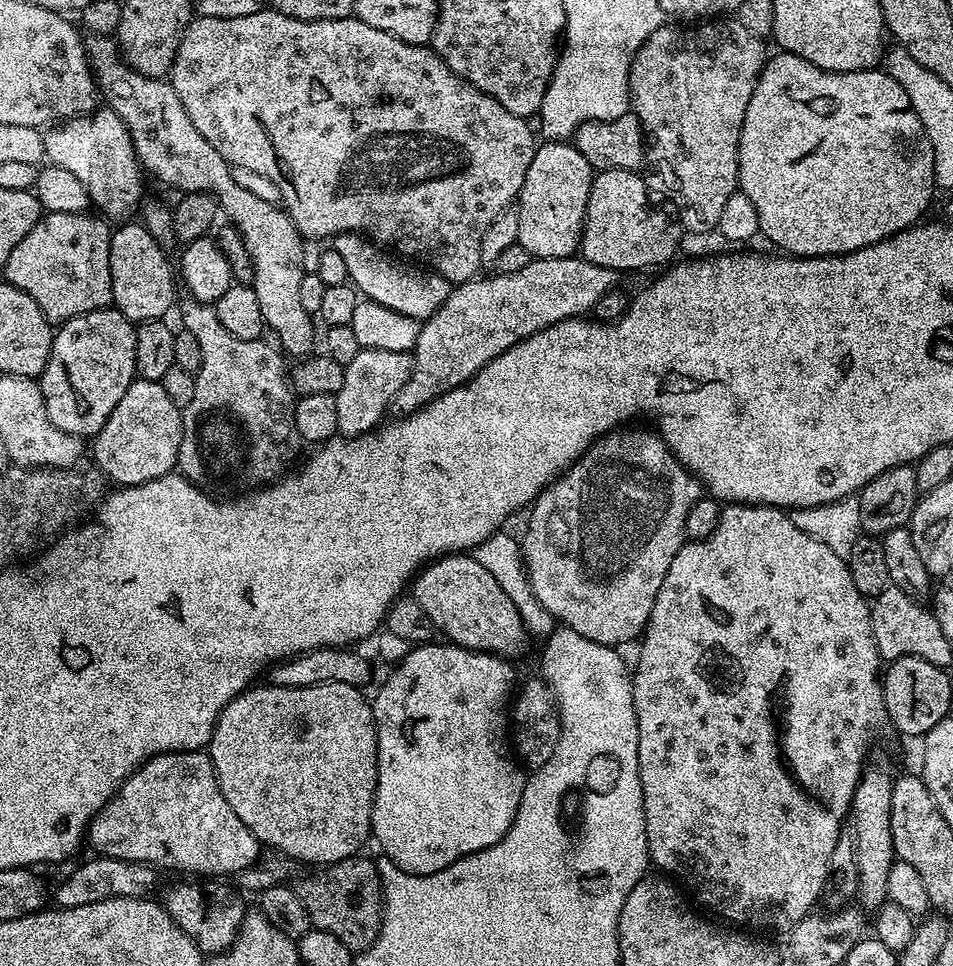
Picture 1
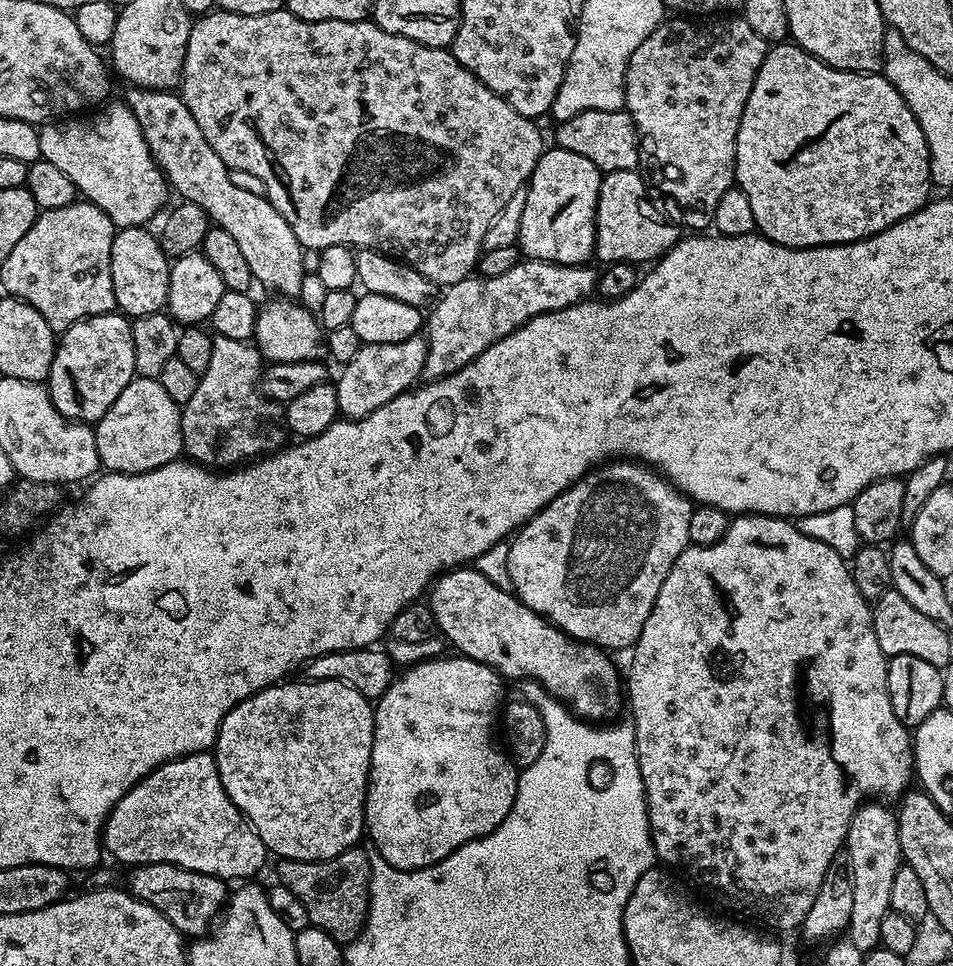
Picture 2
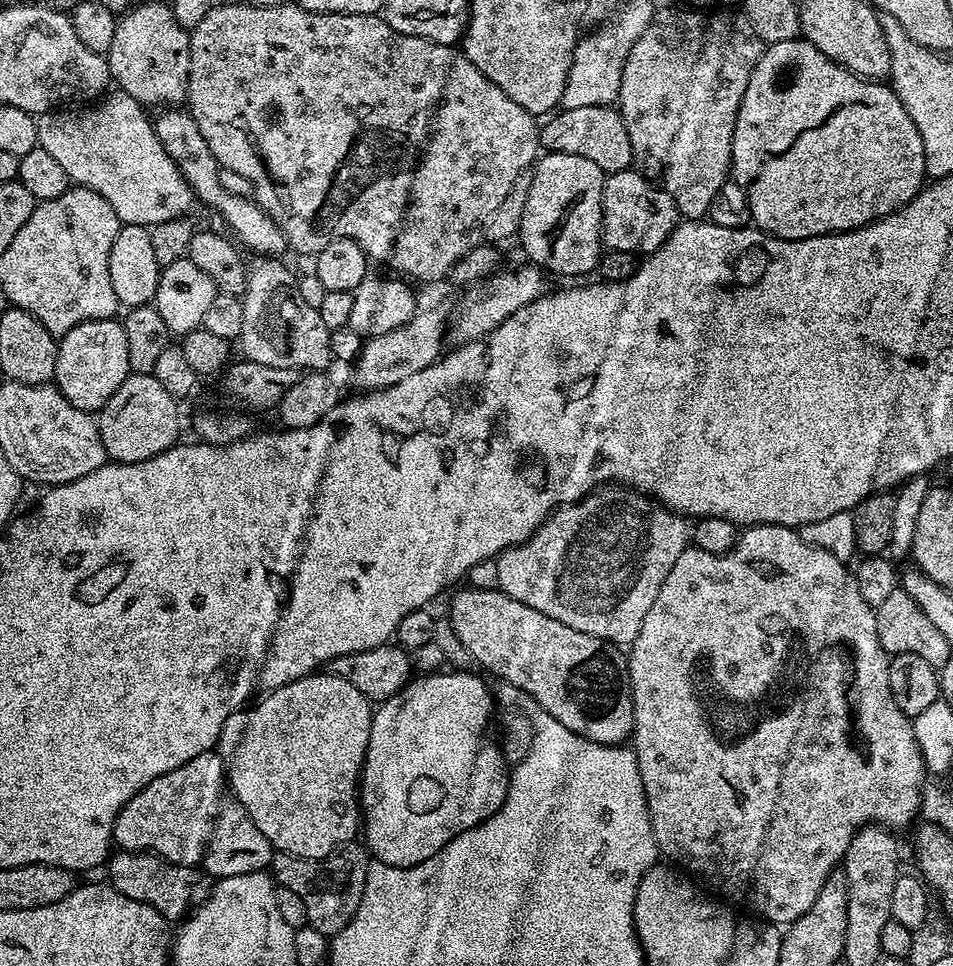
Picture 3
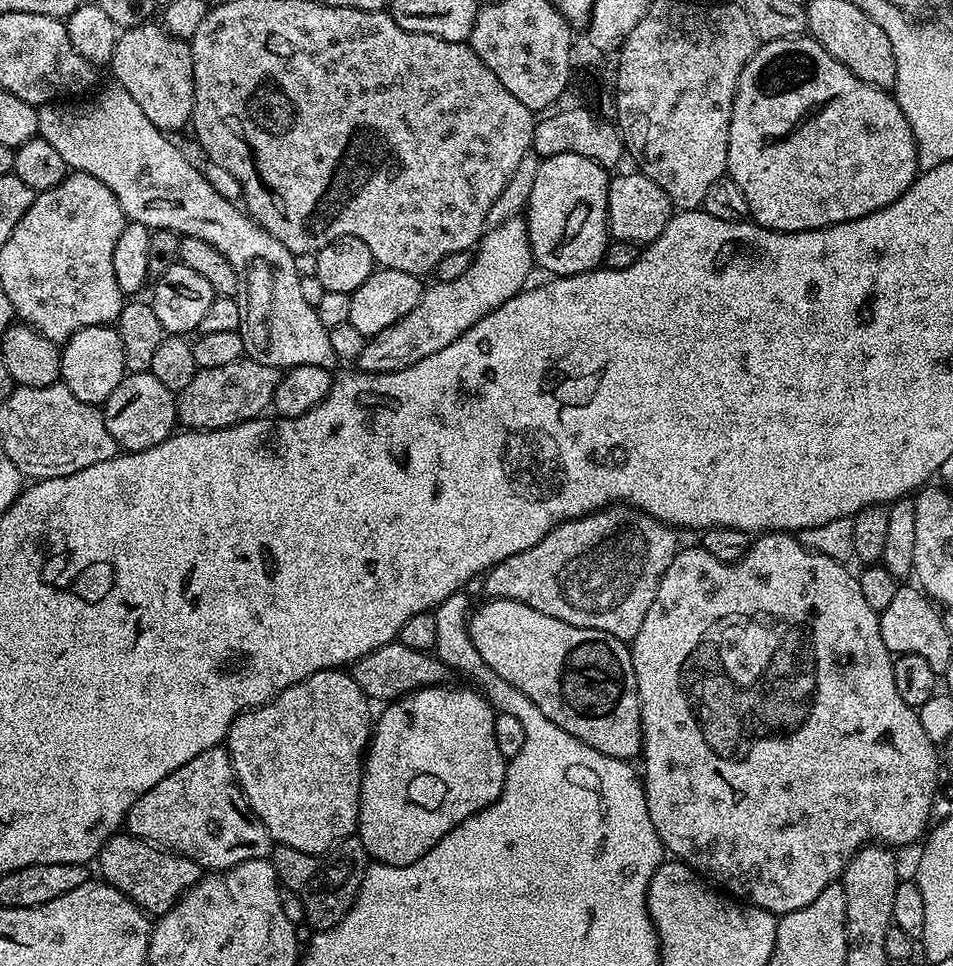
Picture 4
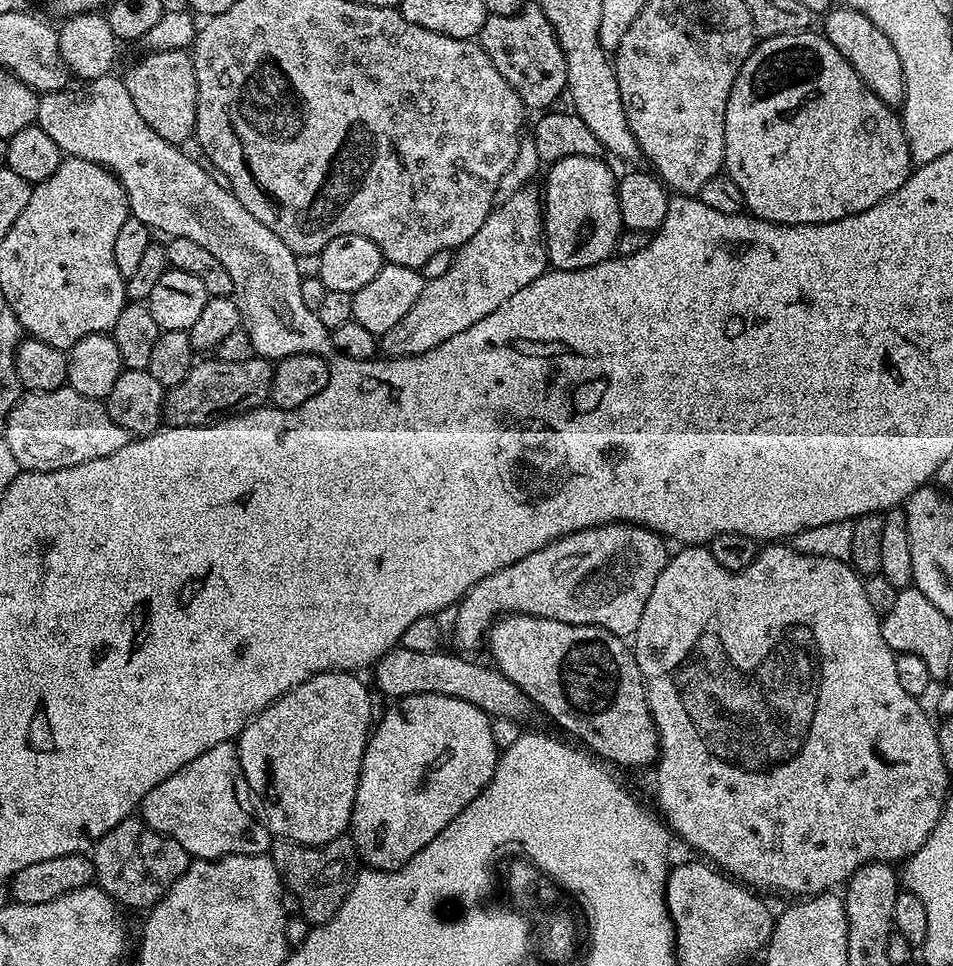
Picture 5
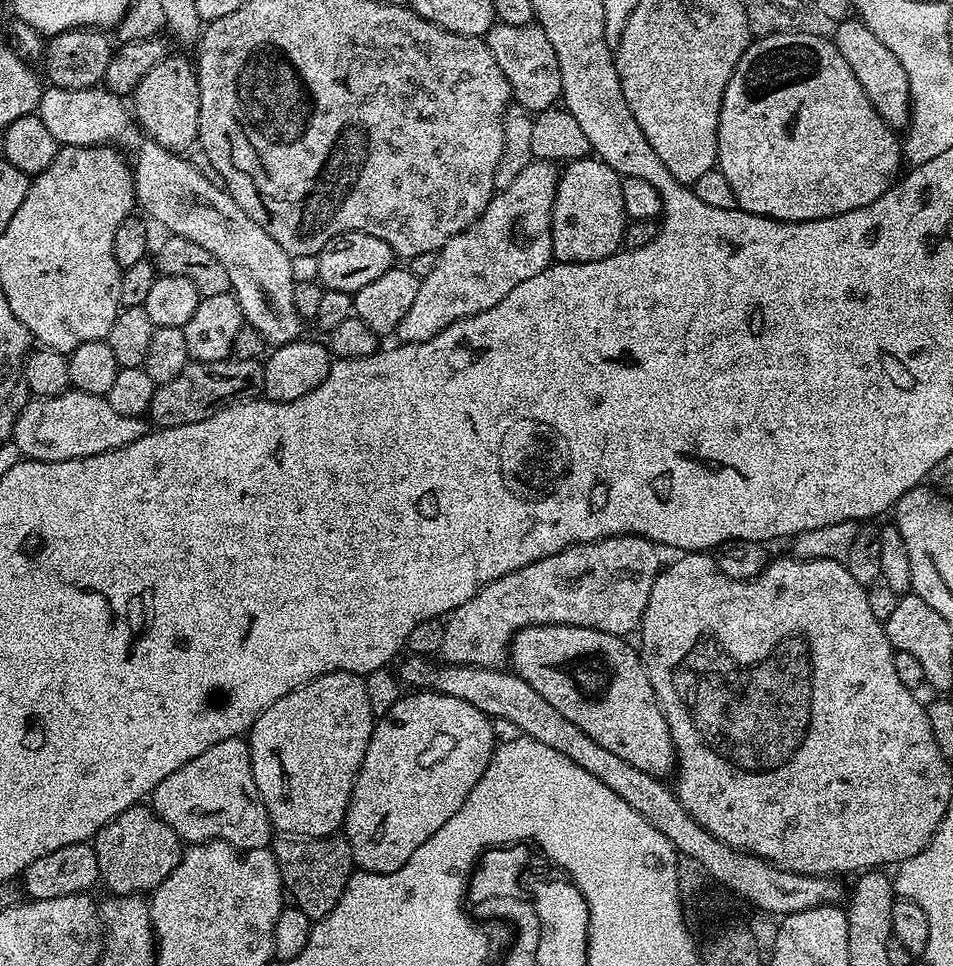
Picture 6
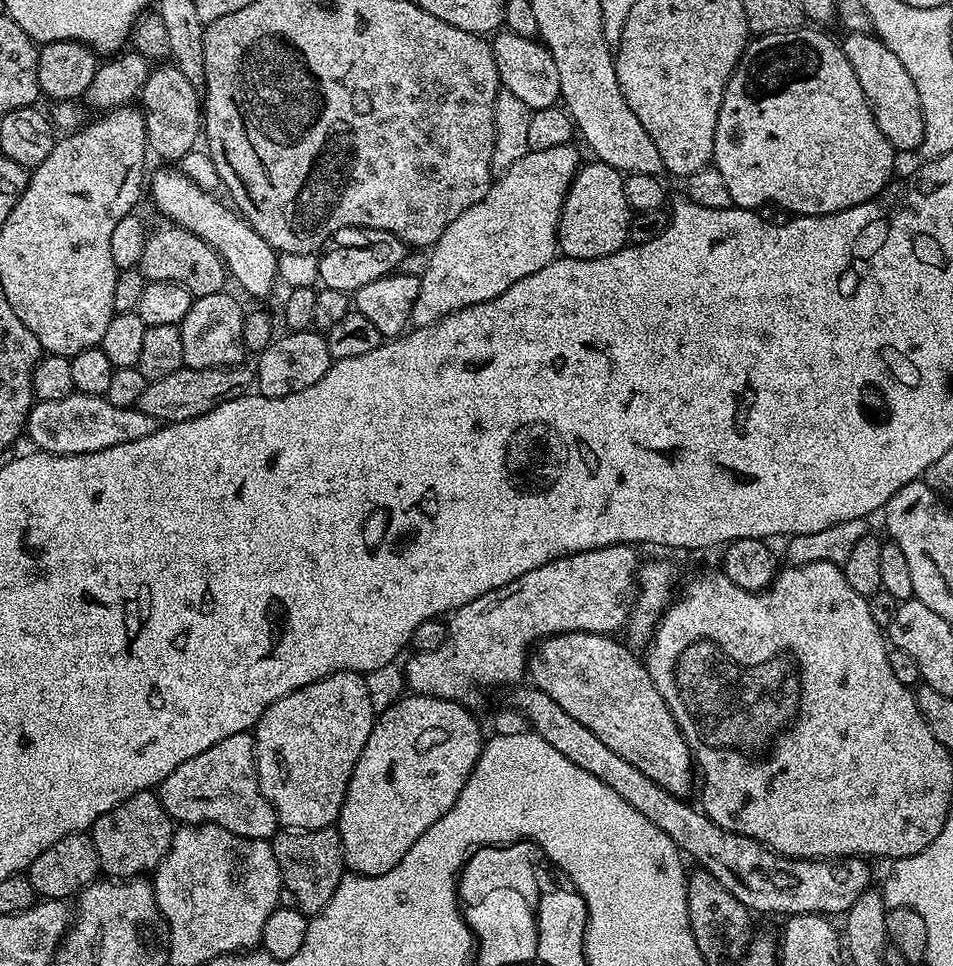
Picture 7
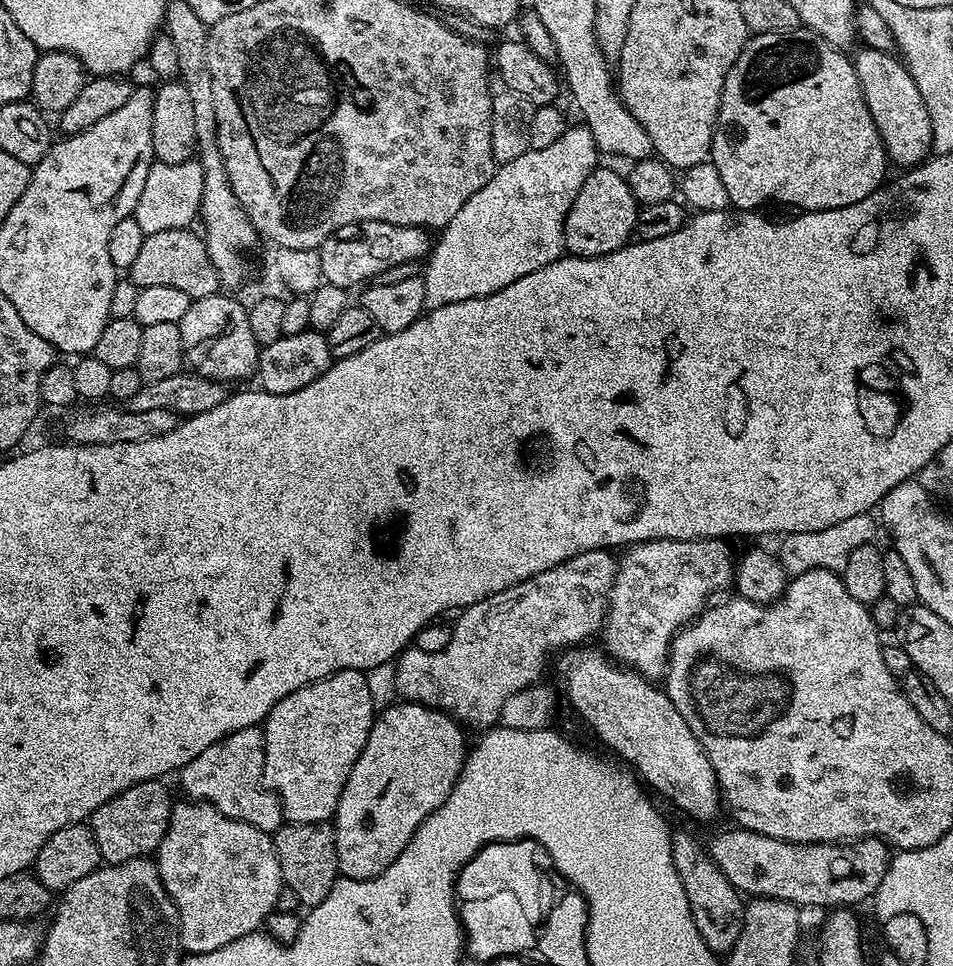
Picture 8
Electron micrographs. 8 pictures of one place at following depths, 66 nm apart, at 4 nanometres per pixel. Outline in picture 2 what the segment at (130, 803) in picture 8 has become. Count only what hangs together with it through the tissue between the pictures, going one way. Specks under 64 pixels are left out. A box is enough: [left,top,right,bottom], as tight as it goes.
[127,864,230,938]

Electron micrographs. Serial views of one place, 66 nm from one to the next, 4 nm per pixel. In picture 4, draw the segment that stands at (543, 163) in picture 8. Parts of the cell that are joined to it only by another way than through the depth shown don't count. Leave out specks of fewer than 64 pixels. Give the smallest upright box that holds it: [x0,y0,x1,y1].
[358,215,534,373]

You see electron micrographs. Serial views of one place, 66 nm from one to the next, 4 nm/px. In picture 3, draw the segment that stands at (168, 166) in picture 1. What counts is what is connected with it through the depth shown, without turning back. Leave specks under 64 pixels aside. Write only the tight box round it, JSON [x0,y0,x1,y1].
[154,110,286,258]

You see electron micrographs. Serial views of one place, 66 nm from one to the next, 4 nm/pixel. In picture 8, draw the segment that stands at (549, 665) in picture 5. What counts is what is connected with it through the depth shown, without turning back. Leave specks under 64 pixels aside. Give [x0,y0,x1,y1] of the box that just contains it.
[559,646,722,820]

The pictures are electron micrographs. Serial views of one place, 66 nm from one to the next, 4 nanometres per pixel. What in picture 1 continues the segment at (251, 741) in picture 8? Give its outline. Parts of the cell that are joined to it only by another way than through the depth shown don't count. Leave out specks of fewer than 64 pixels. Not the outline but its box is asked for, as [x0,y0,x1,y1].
[86,750,262,878]

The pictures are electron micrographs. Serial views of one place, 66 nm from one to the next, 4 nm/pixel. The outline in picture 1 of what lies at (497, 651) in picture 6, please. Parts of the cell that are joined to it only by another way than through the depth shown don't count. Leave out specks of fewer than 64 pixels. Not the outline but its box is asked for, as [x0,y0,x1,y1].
[522,426,702,646]

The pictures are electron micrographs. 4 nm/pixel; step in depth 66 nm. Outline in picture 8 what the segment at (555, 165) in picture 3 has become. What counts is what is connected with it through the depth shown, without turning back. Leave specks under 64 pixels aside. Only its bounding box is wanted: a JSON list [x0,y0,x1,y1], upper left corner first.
[564,166,638,256]

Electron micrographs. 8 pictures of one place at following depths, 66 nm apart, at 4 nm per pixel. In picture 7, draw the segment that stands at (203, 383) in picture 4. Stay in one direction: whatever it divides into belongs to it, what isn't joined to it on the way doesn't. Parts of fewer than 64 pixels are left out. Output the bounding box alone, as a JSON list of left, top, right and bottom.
[135,367,254,424]

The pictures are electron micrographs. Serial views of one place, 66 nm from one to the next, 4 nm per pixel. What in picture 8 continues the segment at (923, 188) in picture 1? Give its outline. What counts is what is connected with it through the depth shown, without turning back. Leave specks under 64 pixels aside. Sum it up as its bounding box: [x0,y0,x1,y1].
[710,30,890,212]

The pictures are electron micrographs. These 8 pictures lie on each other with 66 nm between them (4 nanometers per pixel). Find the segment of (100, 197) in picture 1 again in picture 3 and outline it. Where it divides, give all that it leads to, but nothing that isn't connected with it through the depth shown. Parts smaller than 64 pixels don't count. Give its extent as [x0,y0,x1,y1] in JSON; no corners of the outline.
[37,90,196,228]

